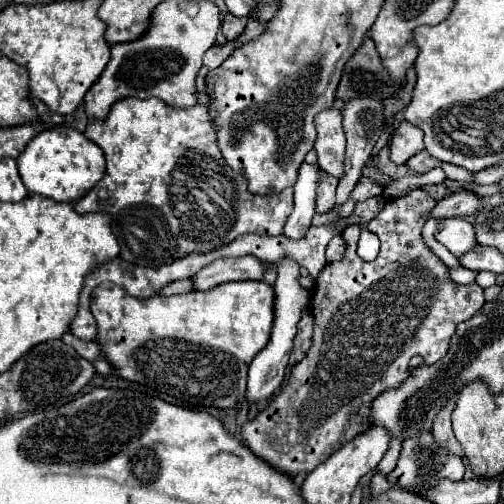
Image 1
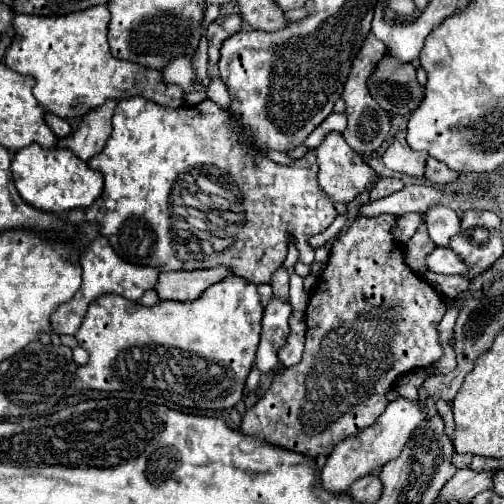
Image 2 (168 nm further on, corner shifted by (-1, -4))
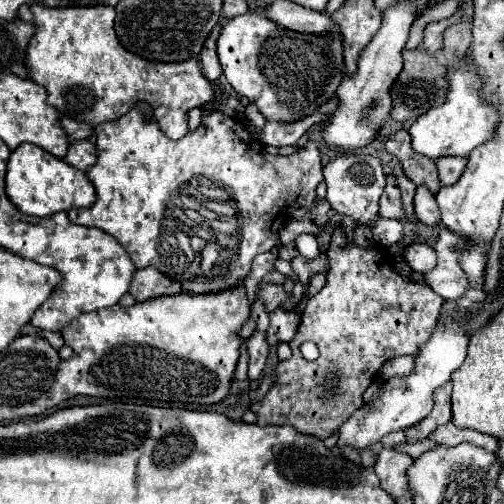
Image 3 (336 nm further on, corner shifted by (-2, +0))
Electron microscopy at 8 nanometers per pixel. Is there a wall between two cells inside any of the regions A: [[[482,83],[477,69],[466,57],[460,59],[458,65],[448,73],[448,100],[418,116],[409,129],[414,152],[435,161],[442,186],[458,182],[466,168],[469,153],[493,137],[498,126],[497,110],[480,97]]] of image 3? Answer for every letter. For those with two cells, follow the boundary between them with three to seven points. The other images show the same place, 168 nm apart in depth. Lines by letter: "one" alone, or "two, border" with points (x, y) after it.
A: two, border (466, 158), (461, 155), (445, 155), (435, 161)

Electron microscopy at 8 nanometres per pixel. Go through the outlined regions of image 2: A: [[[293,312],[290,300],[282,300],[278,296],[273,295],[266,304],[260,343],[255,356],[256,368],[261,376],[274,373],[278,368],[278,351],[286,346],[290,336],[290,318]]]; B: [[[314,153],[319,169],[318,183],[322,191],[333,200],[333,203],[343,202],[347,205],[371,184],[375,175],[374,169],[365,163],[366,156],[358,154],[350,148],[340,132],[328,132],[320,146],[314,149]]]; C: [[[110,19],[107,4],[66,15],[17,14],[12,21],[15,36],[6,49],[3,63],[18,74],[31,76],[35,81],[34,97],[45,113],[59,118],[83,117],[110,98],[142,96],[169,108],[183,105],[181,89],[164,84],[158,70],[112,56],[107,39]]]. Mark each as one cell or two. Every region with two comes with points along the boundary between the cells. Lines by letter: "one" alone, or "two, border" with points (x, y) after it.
A: one
B: one
C: one

